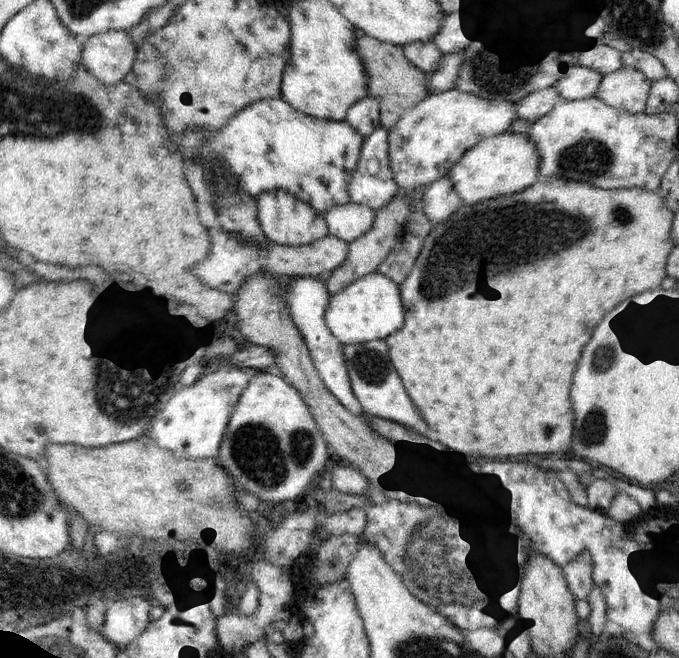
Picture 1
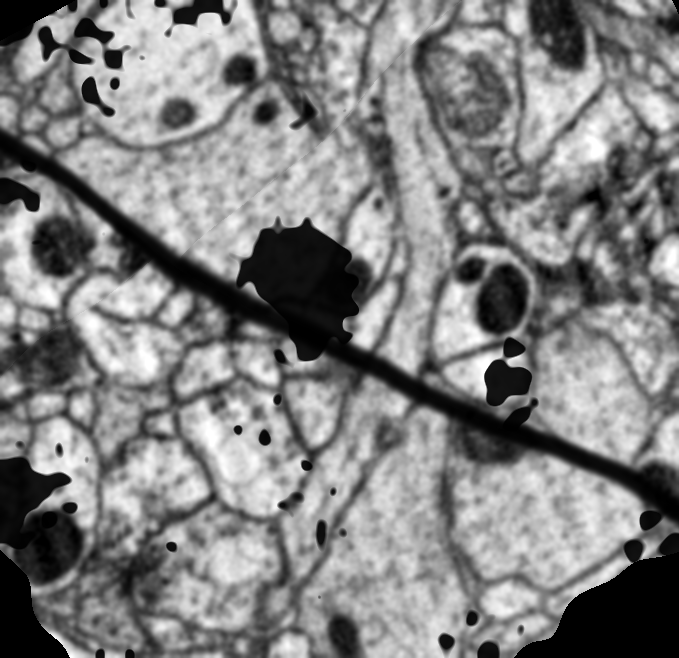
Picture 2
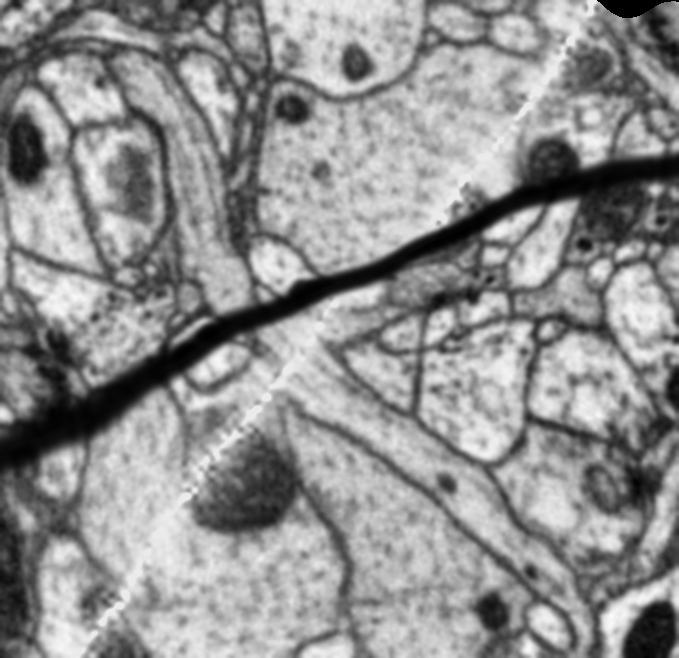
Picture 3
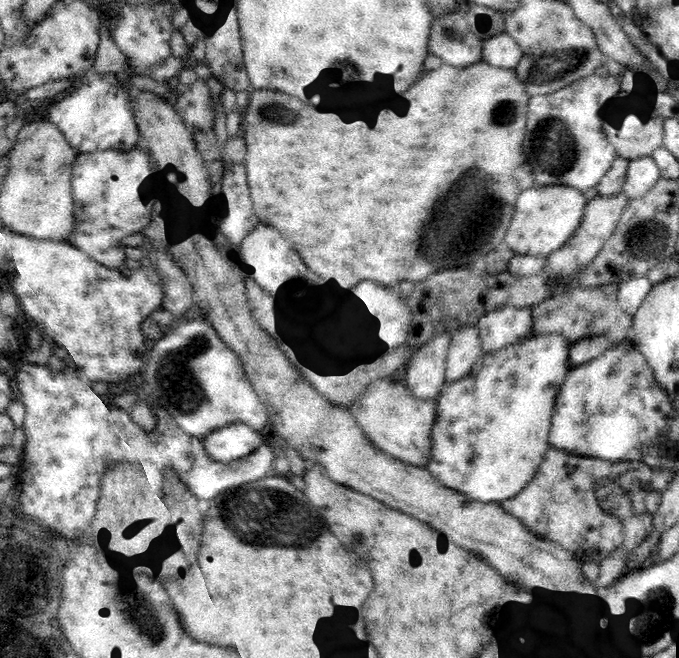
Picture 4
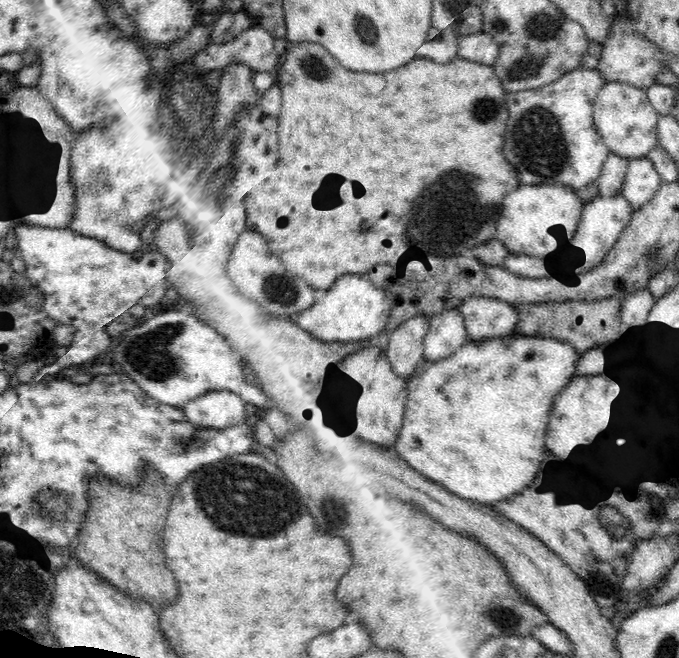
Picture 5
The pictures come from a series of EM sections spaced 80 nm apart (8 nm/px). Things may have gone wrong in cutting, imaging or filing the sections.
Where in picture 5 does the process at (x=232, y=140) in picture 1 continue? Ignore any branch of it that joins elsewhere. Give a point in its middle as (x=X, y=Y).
(x=468, y=426)

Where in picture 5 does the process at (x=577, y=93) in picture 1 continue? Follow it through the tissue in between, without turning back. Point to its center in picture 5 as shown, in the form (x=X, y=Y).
(x=641, y=181)

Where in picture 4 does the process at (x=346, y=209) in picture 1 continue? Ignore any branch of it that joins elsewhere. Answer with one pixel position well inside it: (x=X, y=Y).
(x=463, y=350)

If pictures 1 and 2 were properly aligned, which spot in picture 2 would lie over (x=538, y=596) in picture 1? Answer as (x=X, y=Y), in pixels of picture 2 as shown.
(x=414, y=22)

